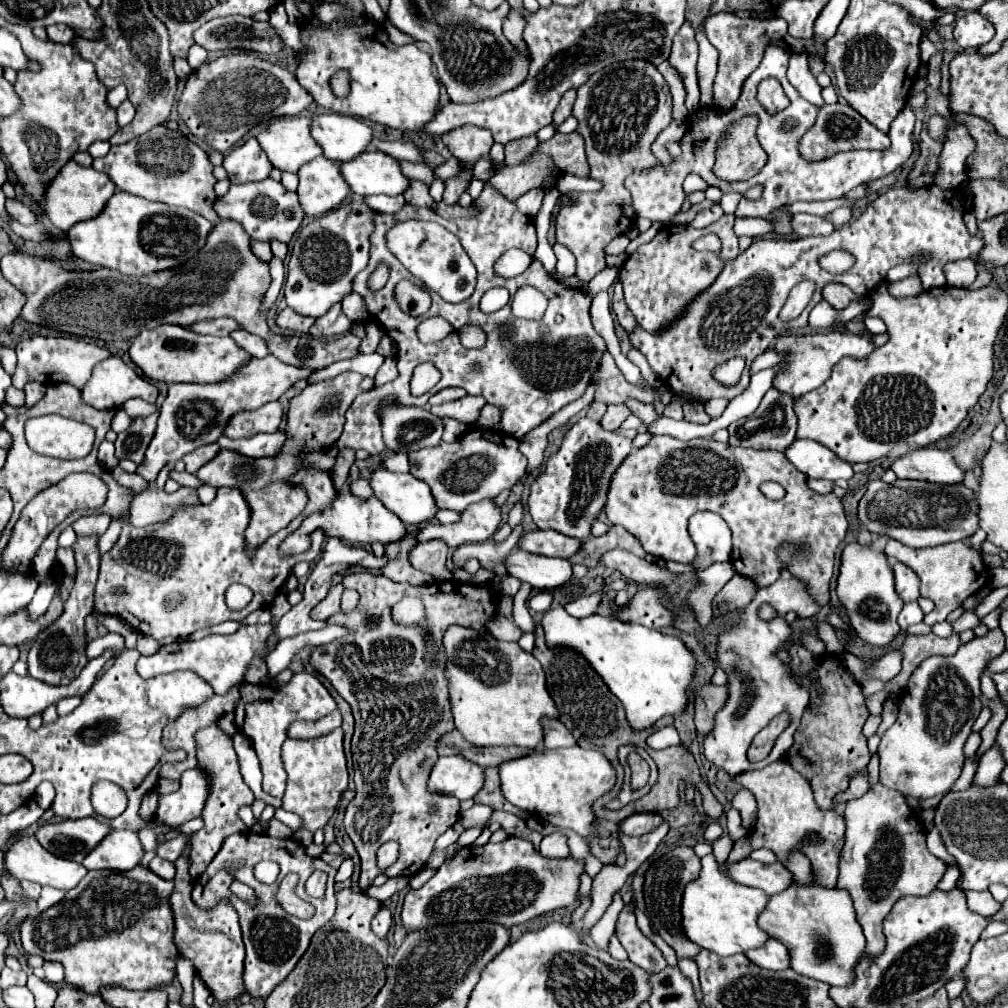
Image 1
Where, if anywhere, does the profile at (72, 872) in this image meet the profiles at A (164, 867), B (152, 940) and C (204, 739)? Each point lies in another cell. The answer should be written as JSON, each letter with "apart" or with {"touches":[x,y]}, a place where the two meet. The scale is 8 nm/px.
{"A":"apart","B":{"touches":[78,883]},"C":"apart"}

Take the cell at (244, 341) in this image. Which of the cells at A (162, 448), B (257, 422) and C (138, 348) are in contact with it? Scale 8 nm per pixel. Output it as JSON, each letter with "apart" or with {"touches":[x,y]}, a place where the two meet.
{"A":{"touches":[260,358]},"B":"apart","C":{"touches":[240,347]}}

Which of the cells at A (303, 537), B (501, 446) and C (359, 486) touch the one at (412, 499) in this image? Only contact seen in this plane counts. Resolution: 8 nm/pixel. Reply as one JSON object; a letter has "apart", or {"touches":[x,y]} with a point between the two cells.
{"A":{"touches":[390,510]},"B":{"touches":[428,486]},"C":{"touches":[370,487]}}

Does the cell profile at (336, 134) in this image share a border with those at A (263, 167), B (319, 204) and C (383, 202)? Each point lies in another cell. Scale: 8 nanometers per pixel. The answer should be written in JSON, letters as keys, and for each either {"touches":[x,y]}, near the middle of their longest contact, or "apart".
{"A":"apart","B":{"touches":[330,159]},"C":"apart"}

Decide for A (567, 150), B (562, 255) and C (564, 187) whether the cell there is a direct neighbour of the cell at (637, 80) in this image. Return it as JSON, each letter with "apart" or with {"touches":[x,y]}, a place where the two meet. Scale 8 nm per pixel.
{"A":{"touches":[584,151]},"B":{"touches":[571,253]},"C":{"touches":[588,191]}}

